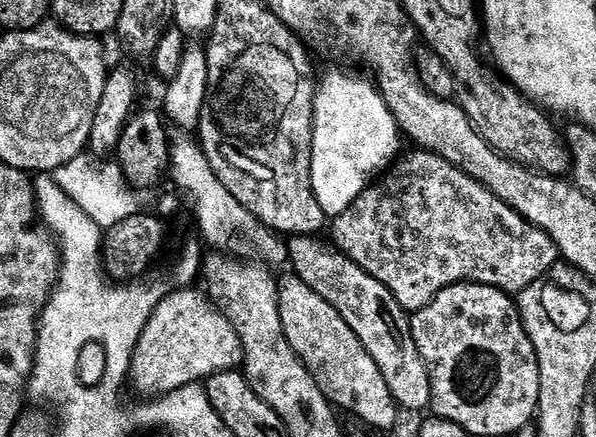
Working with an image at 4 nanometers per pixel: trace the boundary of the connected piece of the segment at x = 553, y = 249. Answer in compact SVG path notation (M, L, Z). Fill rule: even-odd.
M428 151L416 152L411 154L410 157L402 156L380 180L366 187L359 195L359 199L355 199L355 203L351 203L351 207L347 207L347 211L340 213L332 222L333 237L337 240L337 243L335 243L336 248L349 261L387 287L395 301L408 311L425 308L425 306L433 302L435 295L439 295L439 291L443 291L452 285L460 285L462 281L474 281L476 285L490 285L510 295L519 295L524 289L536 283L536 281L548 277L550 271L558 264L559 254L555 242L539 226L530 225L506 201L500 201L486 185L482 185L481 182L475 180L465 170L458 169L453 162L445 160L444 157L437 156L436 153Z

